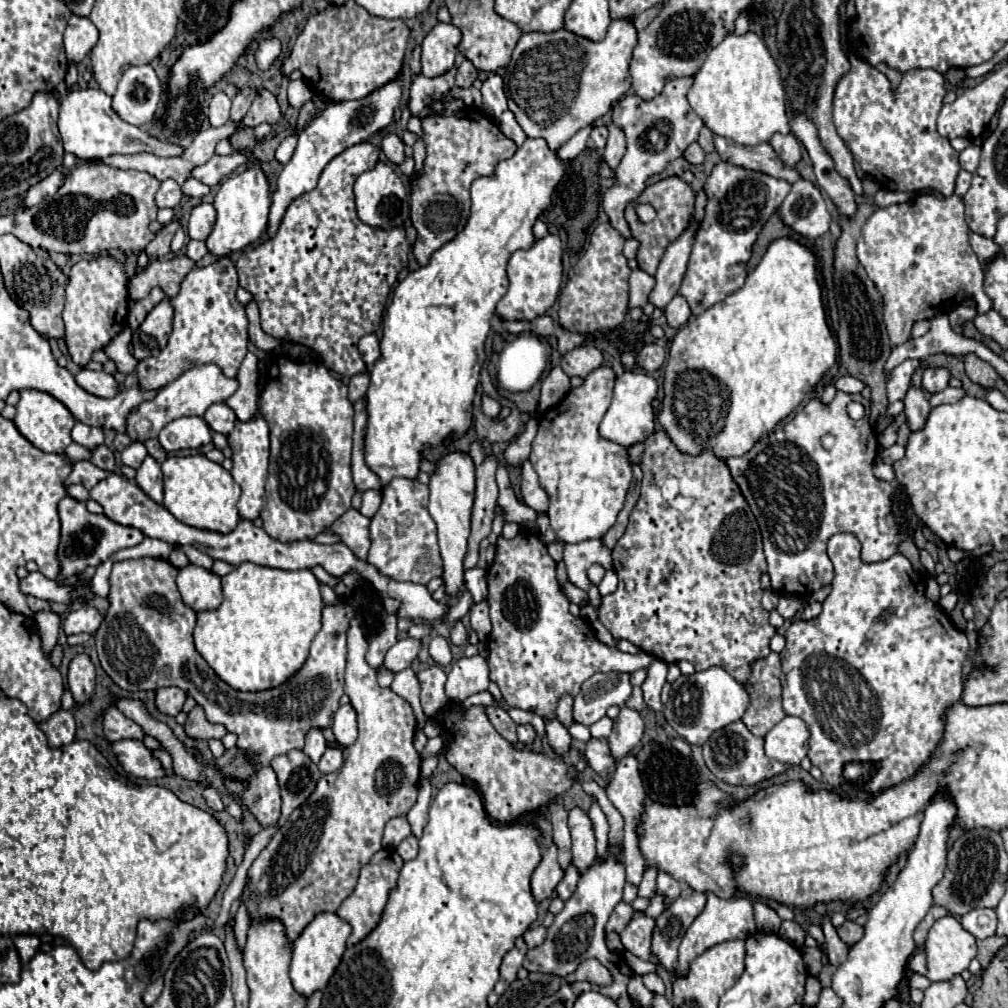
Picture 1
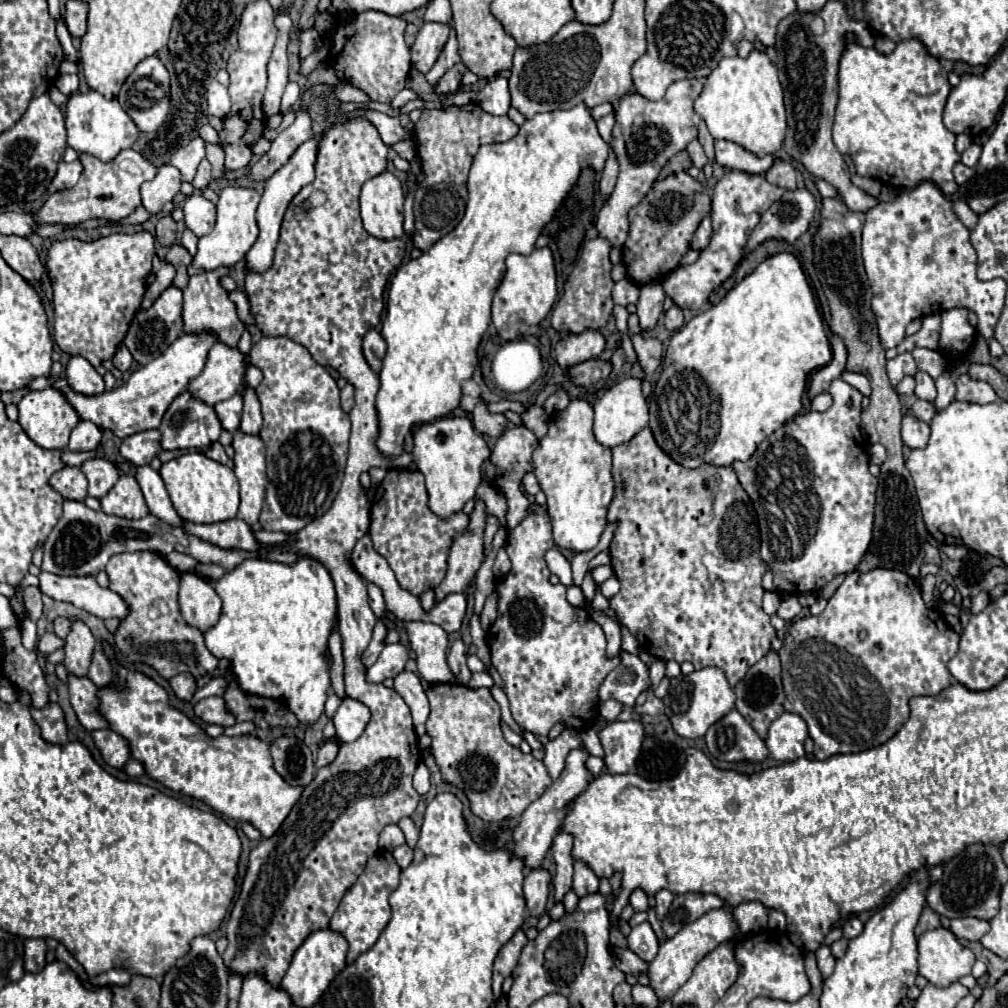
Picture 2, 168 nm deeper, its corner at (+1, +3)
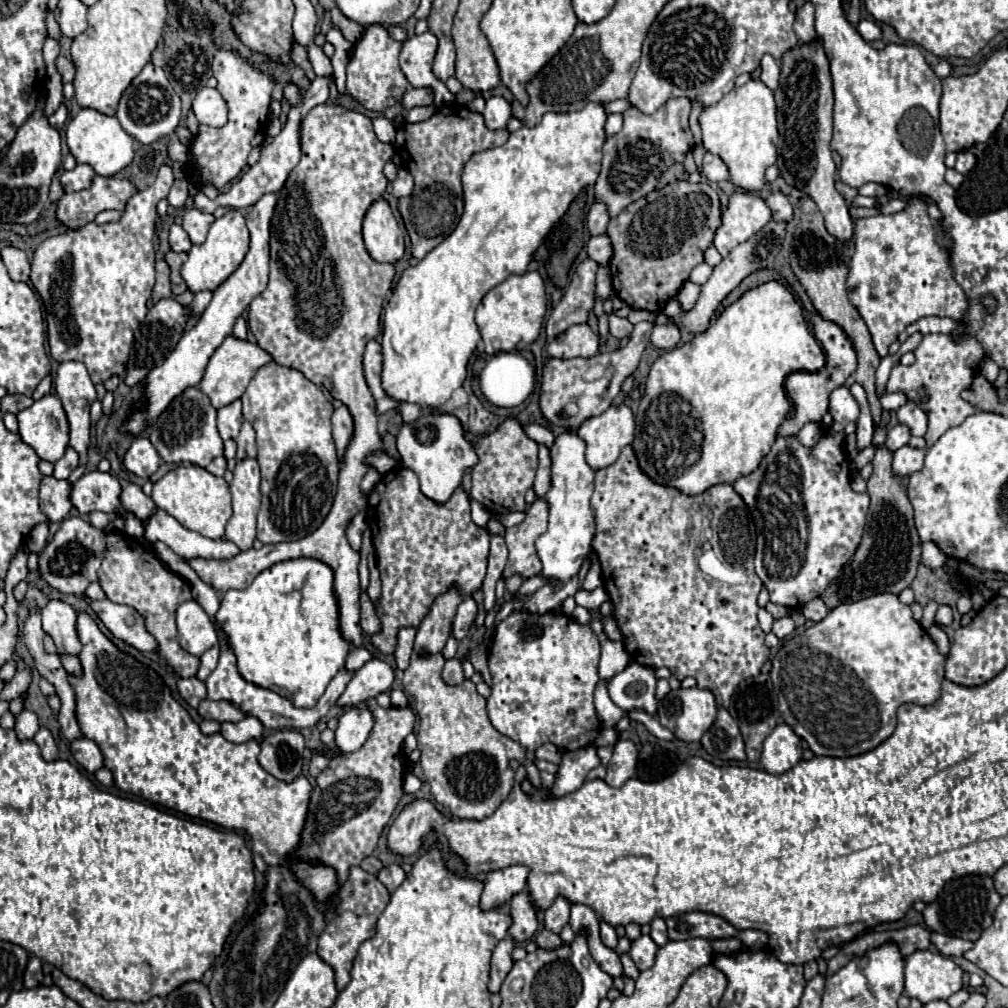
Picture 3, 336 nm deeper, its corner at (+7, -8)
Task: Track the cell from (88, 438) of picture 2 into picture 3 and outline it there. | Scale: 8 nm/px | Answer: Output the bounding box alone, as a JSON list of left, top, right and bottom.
[54,447,80,479]

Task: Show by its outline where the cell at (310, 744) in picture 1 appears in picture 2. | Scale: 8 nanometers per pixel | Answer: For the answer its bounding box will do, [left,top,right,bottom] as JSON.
[204,556,338,724]

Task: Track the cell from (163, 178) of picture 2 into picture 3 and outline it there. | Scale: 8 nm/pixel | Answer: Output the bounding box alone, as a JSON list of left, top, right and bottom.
[30,167,174,383]

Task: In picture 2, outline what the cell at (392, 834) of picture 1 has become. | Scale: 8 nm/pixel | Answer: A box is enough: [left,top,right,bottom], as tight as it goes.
[398,818,418,848]

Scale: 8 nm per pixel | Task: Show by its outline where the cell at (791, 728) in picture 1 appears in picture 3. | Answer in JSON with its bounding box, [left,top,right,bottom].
[760,723,802,775]

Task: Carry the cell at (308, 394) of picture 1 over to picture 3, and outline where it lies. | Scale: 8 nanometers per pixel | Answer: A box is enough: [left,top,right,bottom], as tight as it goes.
[242,361,340,543]

